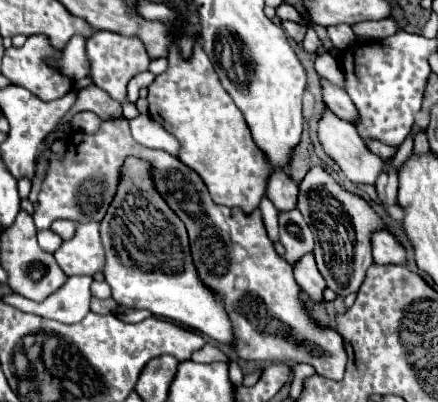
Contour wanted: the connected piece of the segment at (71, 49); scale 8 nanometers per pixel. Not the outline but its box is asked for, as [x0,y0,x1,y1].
[54,34,90,80]

